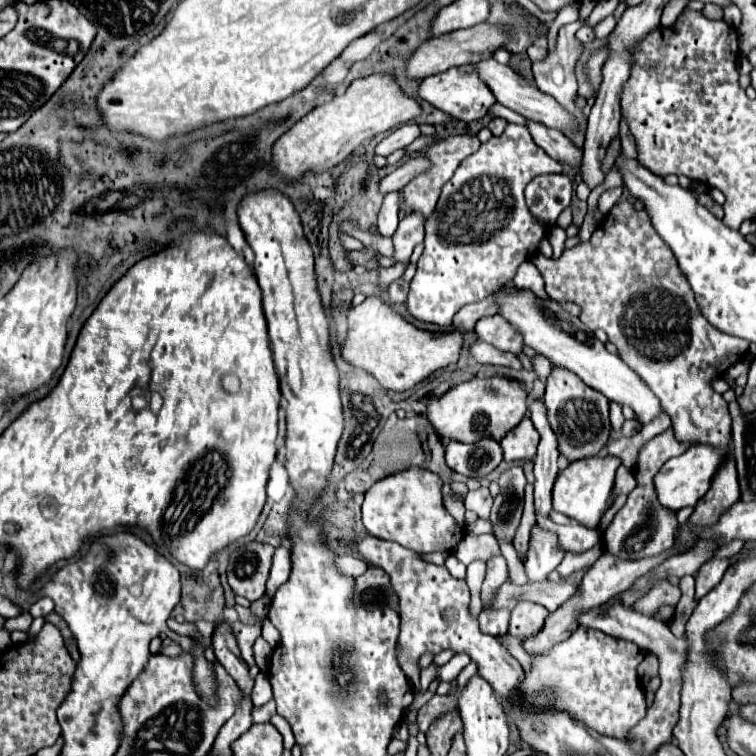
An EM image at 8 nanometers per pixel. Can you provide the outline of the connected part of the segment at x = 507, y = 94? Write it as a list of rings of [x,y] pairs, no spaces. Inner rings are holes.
[[[493,58],[479,60],[475,66],[477,66],[477,72],[479,72],[479,78],[489,86],[489,90],[493,92],[493,96],[497,98],[499,104],[503,104],[503,106],[519,112],[525,118],[531,118],[535,122],[541,122],[541,124],[545,124],[549,128],[555,128],[555,130],[561,130],[561,132],[565,132],[569,128],[571,130],[575,128],[575,120],[573,120],[573,116],[567,110],[563,110],[551,96],[541,94],[541,90],[535,88],[535,84],[527,82],[511,66],[503,66],[497,60],[493,60]]]

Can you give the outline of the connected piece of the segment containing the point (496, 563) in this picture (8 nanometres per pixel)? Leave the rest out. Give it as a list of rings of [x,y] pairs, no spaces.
[[[493,556],[487,562],[487,576],[483,582],[483,590],[481,590],[481,600],[483,600],[483,608],[487,606],[487,598],[491,598],[491,592],[495,588],[499,588],[503,582],[507,580],[507,564],[503,556]]]

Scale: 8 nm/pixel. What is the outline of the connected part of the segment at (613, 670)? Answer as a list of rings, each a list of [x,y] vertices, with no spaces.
[[[579,626],[567,640],[549,652],[533,656],[531,668],[519,682],[519,698],[507,706],[509,718],[517,720],[529,712],[569,712],[573,720],[609,738],[623,738],[647,712],[643,686],[639,688],[637,666],[645,650],[633,642],[617,640],[593,628]]]

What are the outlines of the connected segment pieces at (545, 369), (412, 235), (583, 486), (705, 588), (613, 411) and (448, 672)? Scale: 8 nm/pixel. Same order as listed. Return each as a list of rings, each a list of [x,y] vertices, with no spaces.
[[[538,355],[533,357],[531,361],[537,375],[542,379],[546,379],[552,370],[551,363],[547,360],[547,358],[542,355]]]
[[[405,214],[405,218],[399,222],[399,228],[393,234],[393,260],[409,264],[411,252],[417,244],[423,242],[425,230],[423,230],[423,220],[417,214]]]
[[[609,454],[571,462],[565,470],[561,470],[557,474],[557,480],[553,484],[553,510],[561,512],[589,528],[597,528],[601,514],[609,504],[615,472],[619,466],[621,466],[621,458],[609,456]]]
[[[711,558],[711,562],[707,562],[705,566],[701,566],[701,572],[699,576],[695,578],[697,580],[697,592],[695,592],[695,602],[699,602],[713,586],[717,586],[727,570],[727,566],[731,564],[731,558],[725,558],[725,560],[715,560]]]
[[[610,402],[610,422],[612,430],[620,430],[625,422],[622,407],[616,402]]]
[[[455,654],[445,666],[439,666],[439,668],[437,668],[435,680],[437,680],[437,682],[441,682],[441,680],[453,682],[453,680],[459,676],[459,672],[461,672],[469,662],[471,662],[471,659],[467,654]]]

